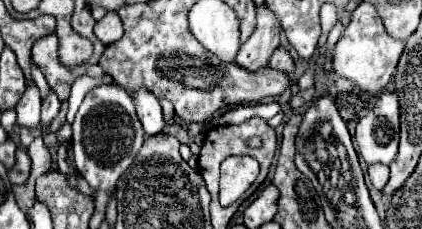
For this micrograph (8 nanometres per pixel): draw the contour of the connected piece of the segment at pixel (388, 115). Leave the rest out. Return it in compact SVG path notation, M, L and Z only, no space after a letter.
M381 93L375 107L357 123L355 139L363 159L389 165L399 145L399 99L395 93Z

